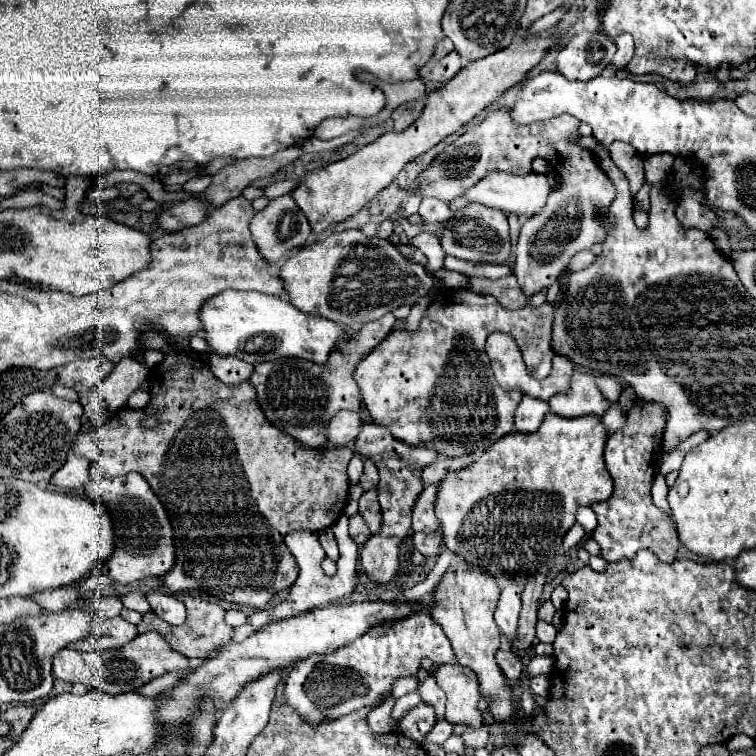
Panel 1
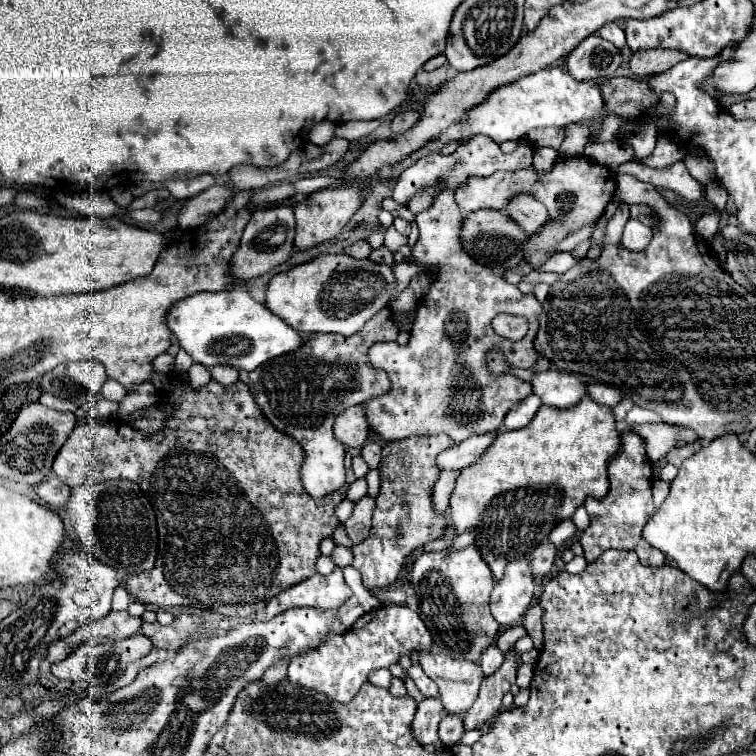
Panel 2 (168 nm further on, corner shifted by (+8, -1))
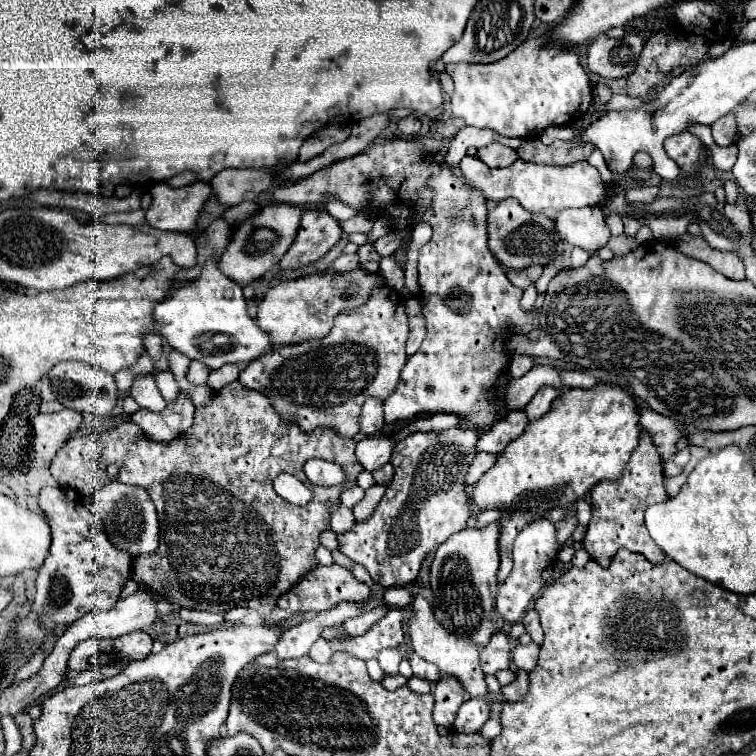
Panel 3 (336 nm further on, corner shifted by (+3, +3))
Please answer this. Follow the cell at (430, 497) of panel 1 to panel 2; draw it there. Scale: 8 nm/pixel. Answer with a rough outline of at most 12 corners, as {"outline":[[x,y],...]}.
{"outline":[[444,470],[432,488],[432,510],[448,510],[458,472]]}

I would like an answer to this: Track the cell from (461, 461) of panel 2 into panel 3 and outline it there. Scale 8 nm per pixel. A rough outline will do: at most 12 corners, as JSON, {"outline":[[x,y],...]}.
{"outline":[[507,412],[481,434],[477,450],[501,454],[525,432],[527,414]]}

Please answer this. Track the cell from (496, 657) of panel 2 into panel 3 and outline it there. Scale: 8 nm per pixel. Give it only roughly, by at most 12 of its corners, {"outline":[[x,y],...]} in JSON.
{"outline":[[495,632],[481,648],[481,670],[507,668],[511,646],[507,634]]}

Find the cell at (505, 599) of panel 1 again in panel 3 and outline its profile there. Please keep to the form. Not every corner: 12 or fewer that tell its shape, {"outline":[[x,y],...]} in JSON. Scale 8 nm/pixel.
{"outline":[[547,518],[513,544],[513,570],[497,610],[517,622],[549,582],[561,544]]}

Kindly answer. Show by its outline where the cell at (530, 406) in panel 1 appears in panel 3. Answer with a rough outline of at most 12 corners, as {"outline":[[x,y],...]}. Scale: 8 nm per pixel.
{"outline":[[543,386],[525,408],[529,420],[545,416],[561,392]]}

